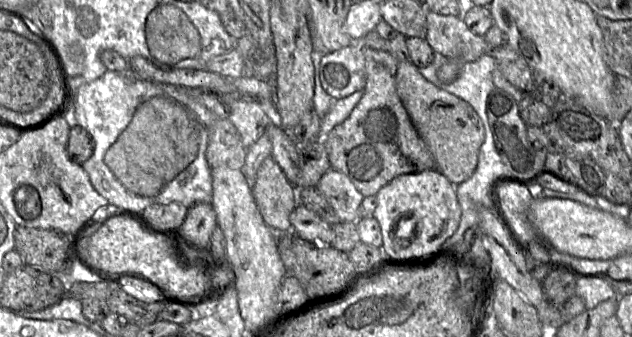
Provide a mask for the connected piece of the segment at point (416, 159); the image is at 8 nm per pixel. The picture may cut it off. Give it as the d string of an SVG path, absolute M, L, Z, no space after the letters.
M363 48L366 84L363 96L342 123L324 138L331 169L346 175L364 196L378 191L402 174L436 169L435 161L415 129L396 90L399 61L391 53Z

